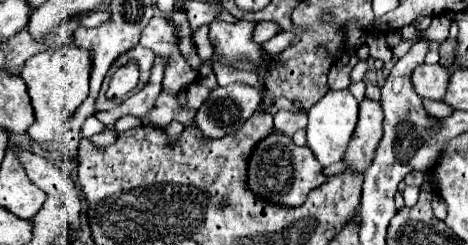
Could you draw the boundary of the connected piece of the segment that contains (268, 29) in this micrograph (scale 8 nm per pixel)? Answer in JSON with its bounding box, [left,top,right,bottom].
[253,22,279,44]

